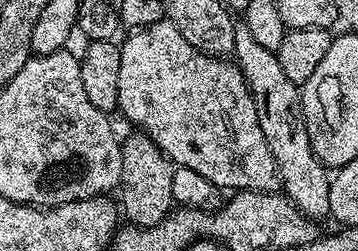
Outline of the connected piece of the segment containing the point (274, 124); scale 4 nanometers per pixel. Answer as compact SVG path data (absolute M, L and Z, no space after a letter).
M245 25L235 26L233 58L250 87L256 117L260 117L260 130L264 132L264 141L268 141L269 158L274 159L278 166L281 190L309 219L322 221L322 218L330 215L328 193L331 176L316 153L312 153L299 84L288 81L277 54L264 49L264 45L260 45L252 33L248 33Z

